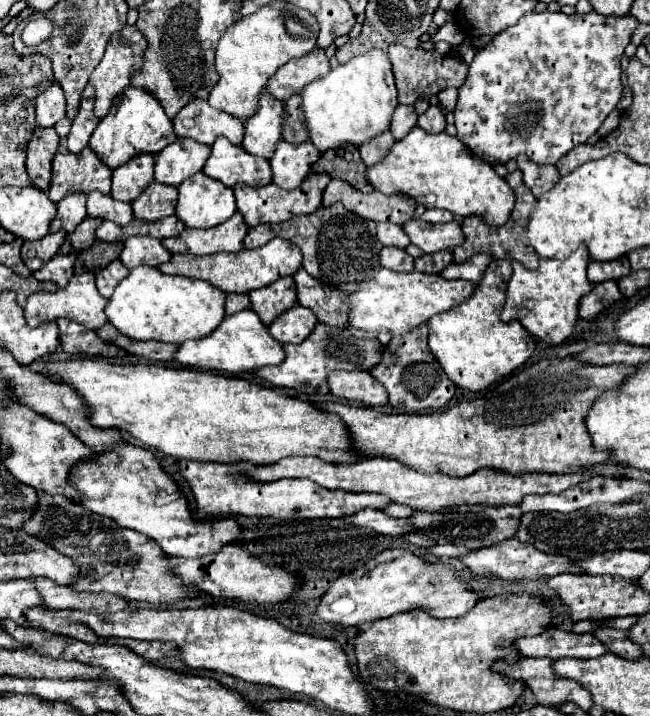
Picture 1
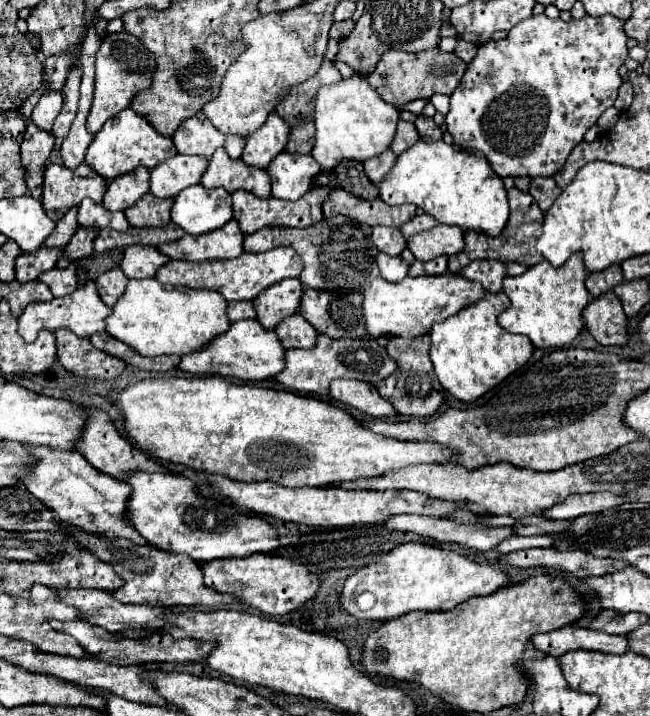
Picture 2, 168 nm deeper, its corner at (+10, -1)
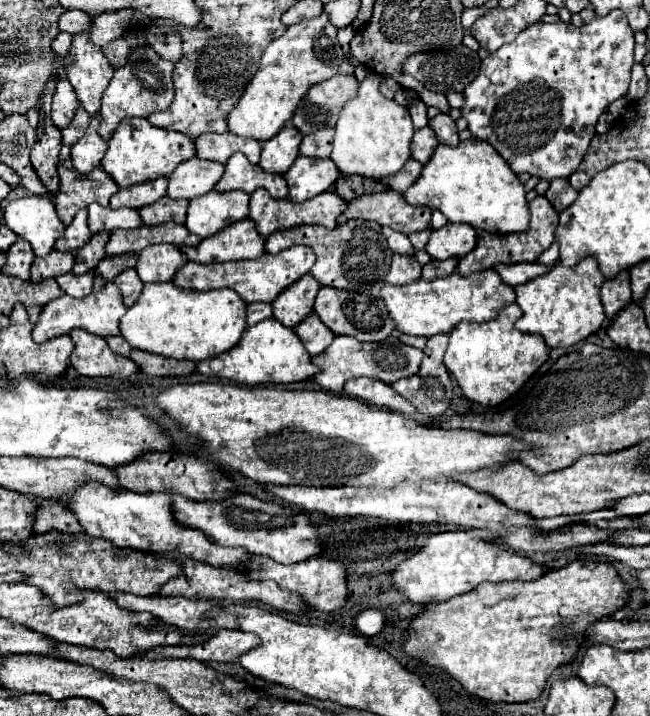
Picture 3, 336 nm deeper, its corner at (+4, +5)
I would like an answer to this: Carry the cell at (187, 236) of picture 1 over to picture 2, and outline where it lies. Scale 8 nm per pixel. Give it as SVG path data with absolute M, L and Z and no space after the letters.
M236 220L226 222L222 228L208 232L204 236L184 234L176 242L164 242L158 246L162 254L172 260L228 260L240 256L244 234Z

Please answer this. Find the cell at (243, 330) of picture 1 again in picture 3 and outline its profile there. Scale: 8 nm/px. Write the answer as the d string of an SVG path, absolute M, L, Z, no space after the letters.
M268 318L262 320L260 324L248 328L240 340L238 346L234 346L232 350L224 352L218 356L222 360L222 370L212 372L210 368L210 360L198 362L198 372L204 376L218 376L218 378L226 378L232 380L236 384L290 384L290 382L302 382L302 380L310 380L312 376L316 376L320 372L320 368L316 364L312 364L312 356L306 352L302 340L296 336L296 332L292 328L286 328L284 324L280 324L276 318Z

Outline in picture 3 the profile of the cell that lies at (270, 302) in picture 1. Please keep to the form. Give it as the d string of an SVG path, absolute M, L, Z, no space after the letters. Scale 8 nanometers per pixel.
M312 274L302 276L298 284L292 284L282 296L278 296L278 300L274 300L274 318L284 326L296 328L306 316L314 314L314 298L318 290L320 284Z

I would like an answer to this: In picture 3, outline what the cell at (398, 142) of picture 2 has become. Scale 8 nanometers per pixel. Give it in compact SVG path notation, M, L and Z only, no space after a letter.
M430 126L416 130L414 140L412 140L412 158L426 164L430 160L432 152L436 150L436 146L438 146L438 140L436 140L434 130Z

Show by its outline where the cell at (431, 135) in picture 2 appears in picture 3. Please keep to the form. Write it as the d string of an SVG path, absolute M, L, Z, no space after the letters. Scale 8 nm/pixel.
M438 114L436 118L432 118L430 128L436 132L436 138L440 144L446 144L446 146L458 146L460 144L456 122L448 114Z

